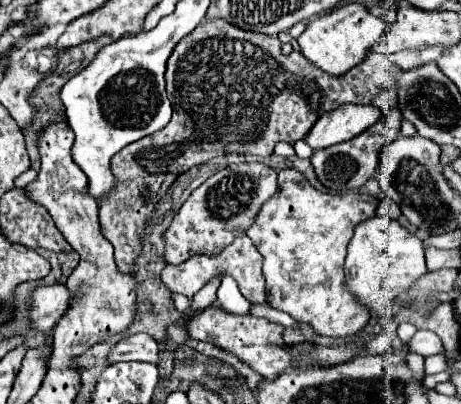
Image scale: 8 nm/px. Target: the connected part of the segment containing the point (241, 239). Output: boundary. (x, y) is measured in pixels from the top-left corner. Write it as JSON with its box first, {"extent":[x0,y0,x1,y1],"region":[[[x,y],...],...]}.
{"extent":[162,236,268,304],"region":[[[238,236],[230,246],[226,246],[226,250],[222,250],[216,256],[192,256],[178,266],[166,266],[162,270],[162,280],[166,282],[166,286],[178,294],[188,296],[188,298],[192,298],[214,276],[220,276],[220,278],[232,276],[236,280],[242,296],[250,304],[268,304],[266,278],[262,274],[262,254],[258,252],[258,248],[254,246],[254,242],[248,236]]]}

